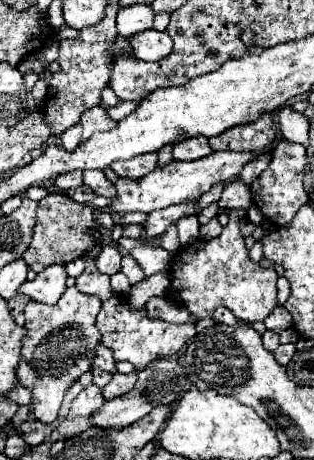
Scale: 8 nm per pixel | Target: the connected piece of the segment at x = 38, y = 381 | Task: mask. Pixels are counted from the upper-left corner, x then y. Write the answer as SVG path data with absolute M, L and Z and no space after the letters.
M75 287L67 289L61 299L55 305L43 305L37 301L29 301L25 307L25 329L27 335L23 339L23 351L21 351L21 363L17 367L17 381L31 391L31 407L35 419L43 423L53 423L59 417L61 401L67 393L67 389L91 369L93 365L93 351L97 349L101 341L101 333L95 327L95 317L99 313L101 301L93 295L79 293Z

